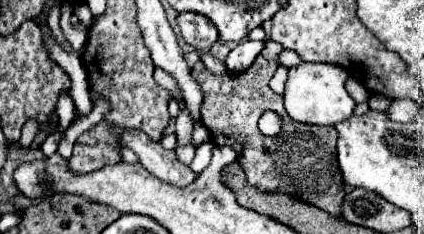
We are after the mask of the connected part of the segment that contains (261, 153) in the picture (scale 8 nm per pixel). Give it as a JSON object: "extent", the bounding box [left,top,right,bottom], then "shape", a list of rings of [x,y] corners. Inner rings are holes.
{"extent":[191,39,345,217],"shape":[[[269,39],[255,63],[239,75],[233,75],[229,71],[225,71],[223,75],[213,75],[201,61],[195,63],[191,75],[203,91],[201,121],[211,131],[211,137],[217,145],[229,145],[235,149],[237,161],[241,163],[251,185],[259,187],[261,191],[291,193],[339,217],[345,185],[337,167],[337,131],[335,127],[297,123],[285,113],[283,97],[275,95],[269,89],[269,79],[279,67],[281,51],[283,47]],[[265,111],[275,111],[283,117],[283,129],[275,137],[267,137],[257,129],[257,119]]]}

